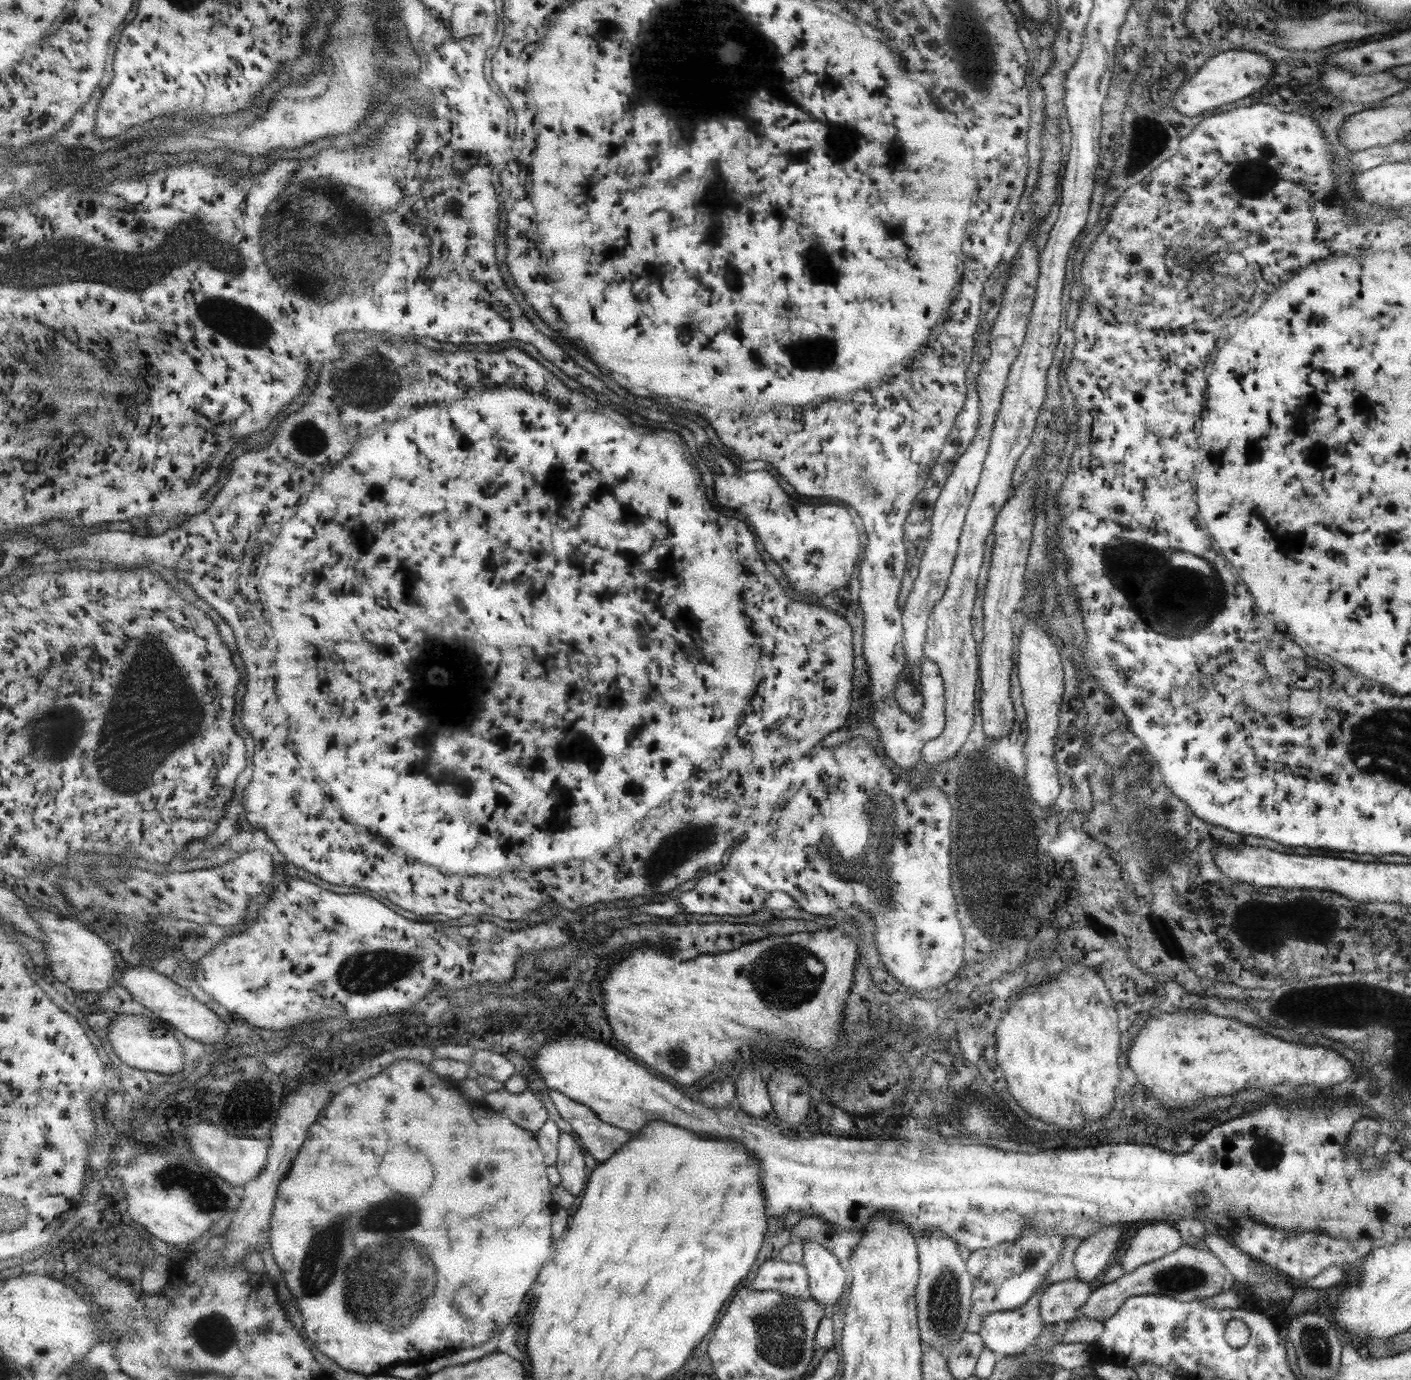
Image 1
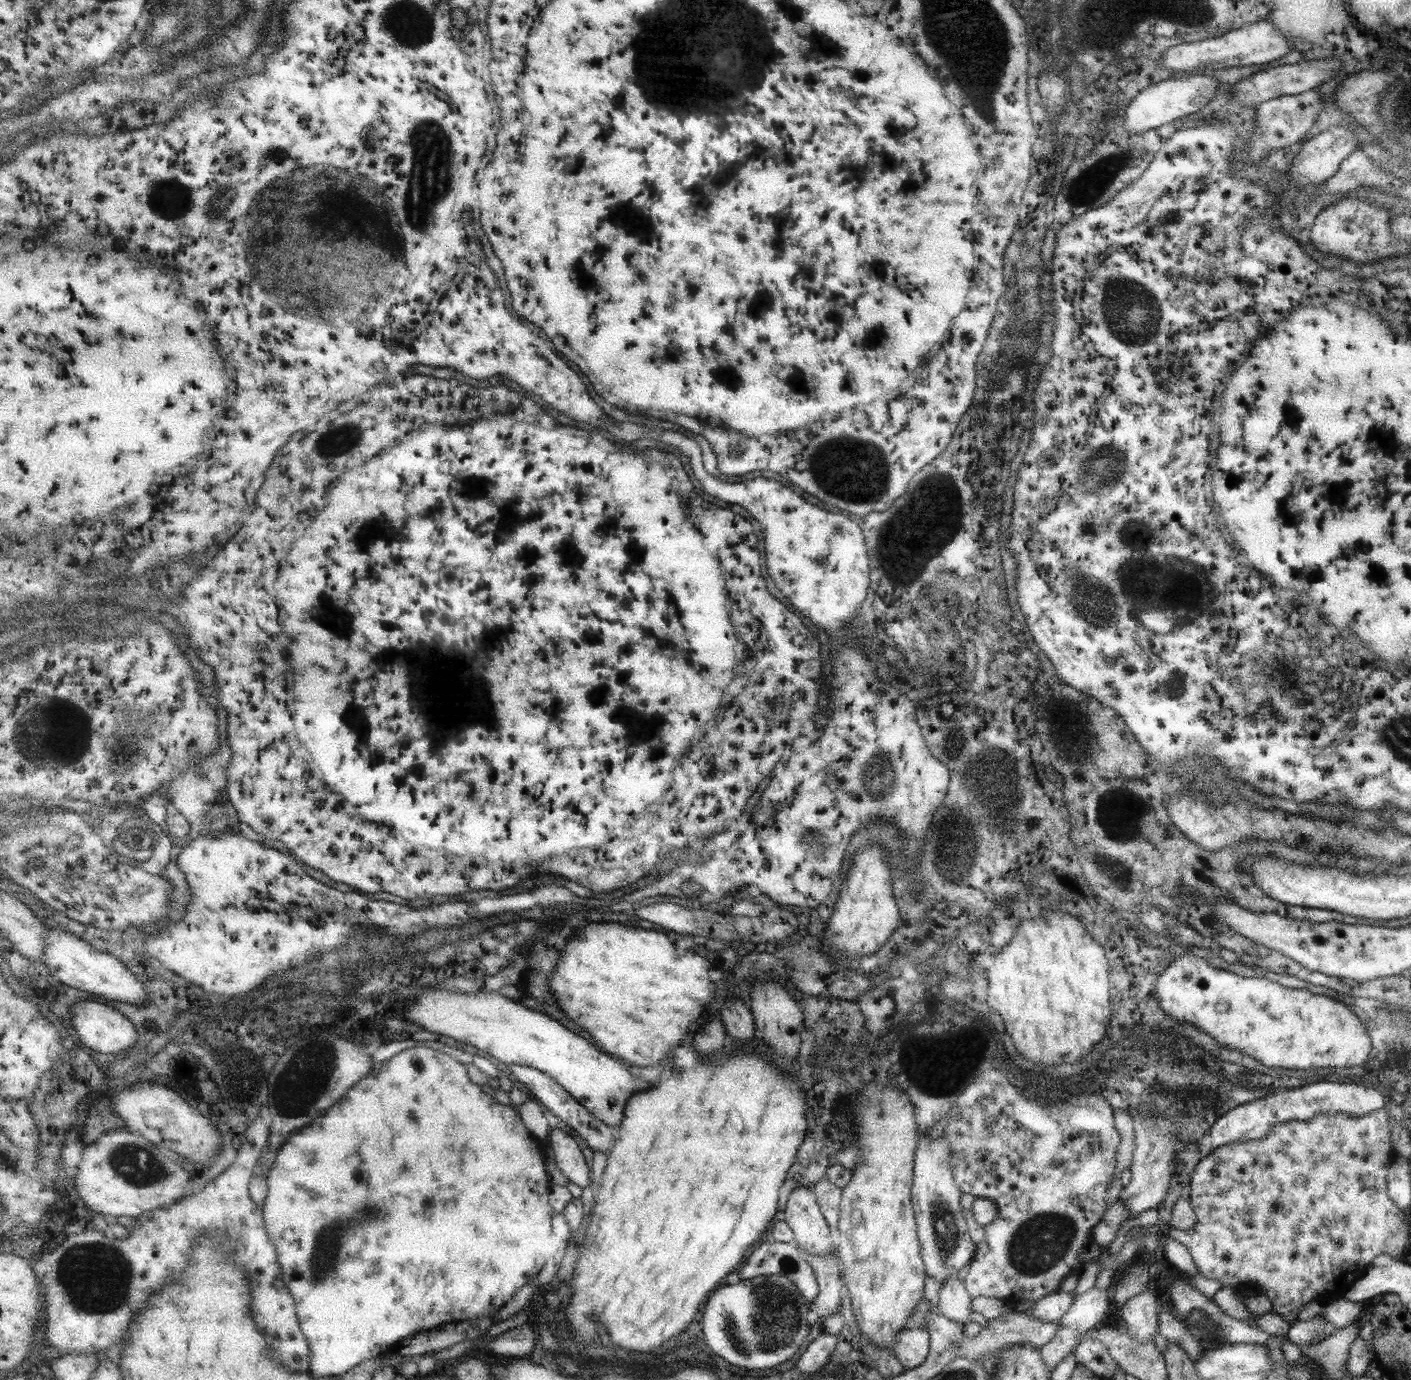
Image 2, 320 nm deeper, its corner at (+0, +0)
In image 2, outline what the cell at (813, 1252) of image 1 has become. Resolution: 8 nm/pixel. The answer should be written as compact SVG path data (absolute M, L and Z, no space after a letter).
M803 1185L794 1188L788 1194L782 1213L798 1248L812 1255L835 1251L813 1189Z

